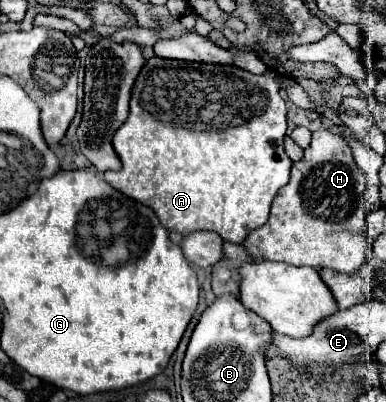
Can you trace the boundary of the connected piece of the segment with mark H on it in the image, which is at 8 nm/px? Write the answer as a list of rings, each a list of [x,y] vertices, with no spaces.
[[[318,129],[312,133],[312,143],[304,149],[304,159],[292,165],[292,177],[288,185],[284,185],[272,201],[268,221],[250,231],[244,239],[246,251],[254,259],[268,259],[268,261],[282,261],[296,267],[308,265],[314,269],[336,269],[338,273],[354,273],[358,271],[368,259],[368,237],[366,237],[366,211],[362,193],[366,189],[366,179],[354,161],[352,149],[342,135],[336,135],[328,129]]]

